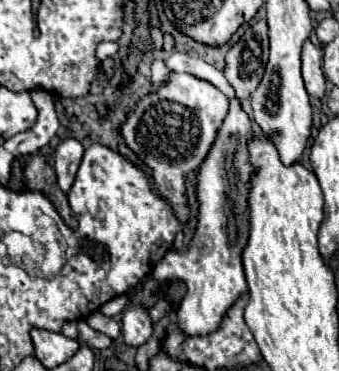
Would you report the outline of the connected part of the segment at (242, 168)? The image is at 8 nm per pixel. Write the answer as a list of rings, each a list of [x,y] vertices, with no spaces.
[[[230,85],[228,99],[230,111],[218,131],[218,139],[214,141],[206,163],[202,163],[198,169],[196,189],[200,199],[200,215],[194,239],[186,255],[170,255],[167,259],[166,253],[152,270],[152,277],[158,281],[182,279],[188,287],[188,293],[182,299],[174,319],[186,337],[208,335],[216,331],[226,311],[238,301],[240,295],[248,291],[242,267],[242,247],[246,247],[250,233],[246,203],[246,179],[250,179],[250,163],[246,163],[246,139],[254,133],[254,129],[250,117],[244,113],[238,99],[234,99],[234,89]]]

